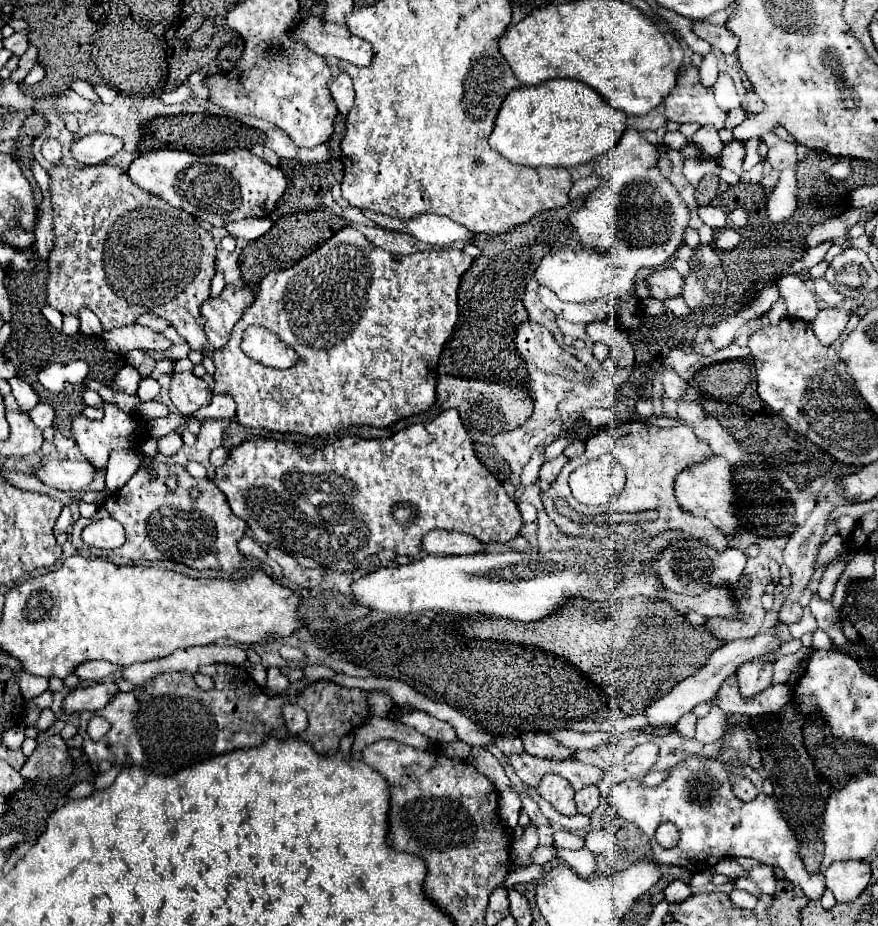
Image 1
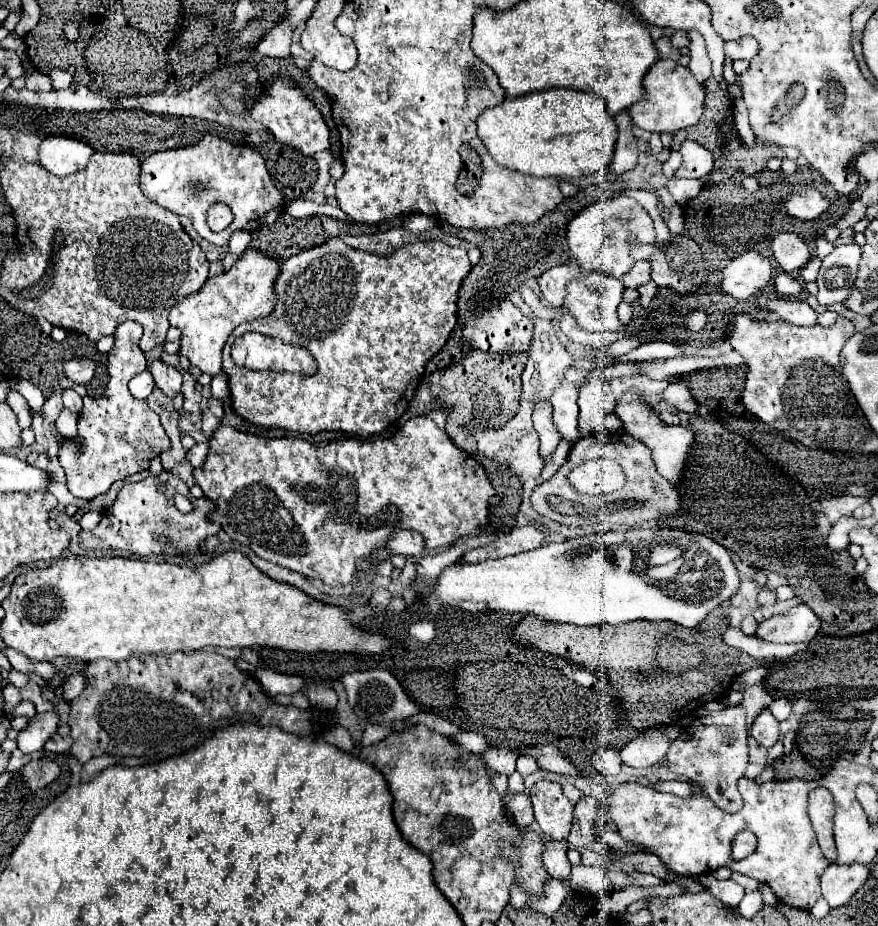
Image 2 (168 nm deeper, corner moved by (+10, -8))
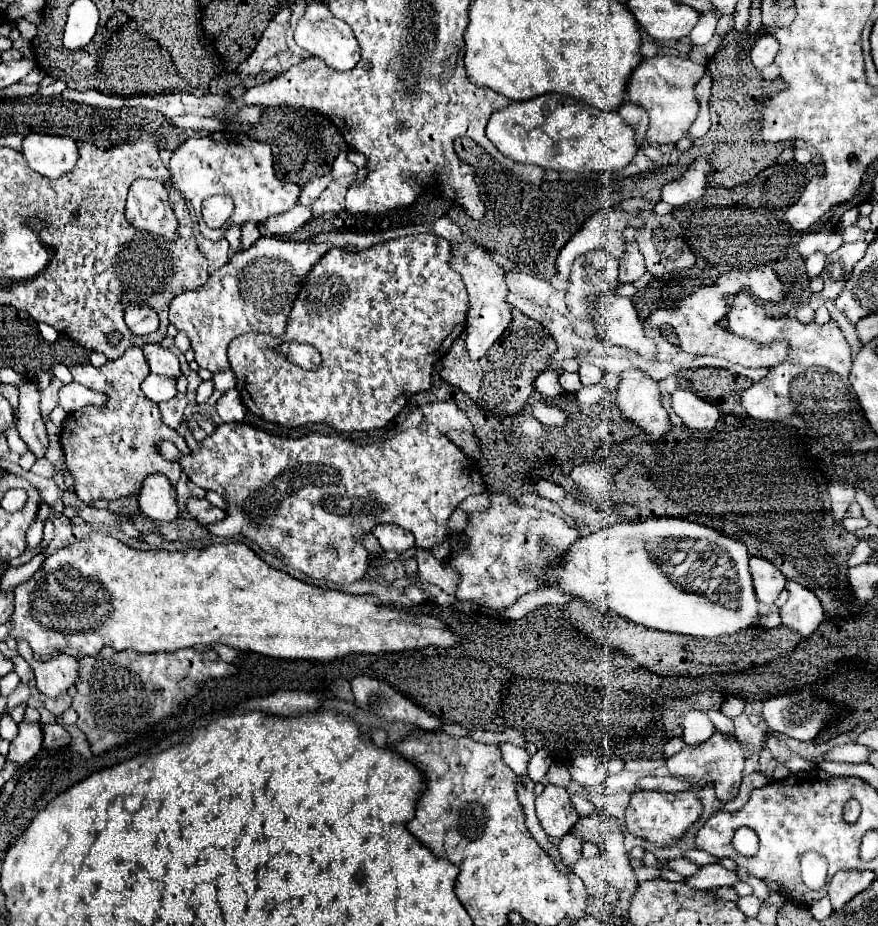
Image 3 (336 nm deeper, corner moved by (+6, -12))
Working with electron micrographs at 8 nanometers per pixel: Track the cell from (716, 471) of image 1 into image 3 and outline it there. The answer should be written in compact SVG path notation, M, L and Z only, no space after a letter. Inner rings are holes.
M628 368L622 372L618 384L620 408L624 402L630 404L630 420L642 428L644 434L650 434L650 438L660 438L670 430L668 414L660 402L658 382L640 368Z

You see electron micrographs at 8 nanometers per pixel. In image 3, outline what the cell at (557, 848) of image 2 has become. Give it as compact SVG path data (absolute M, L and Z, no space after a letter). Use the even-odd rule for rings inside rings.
M566 834L562 840L560 840L560 844L558 844L558 850L560 850L560 854L562 854L562 860L564 860L564 864L566 866L570 866L572 868L572 864L582 856L582 844L584 844L584 840L582 838L578 838L576 834Z

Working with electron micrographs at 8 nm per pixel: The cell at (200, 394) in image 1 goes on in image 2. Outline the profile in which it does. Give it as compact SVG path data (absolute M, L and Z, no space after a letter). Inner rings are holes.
M154 360L150 366L150 372L154 376L156 386L164 392L166 398L174 400L176 394L182 392L182 374L176 368L166 366L162 360Z

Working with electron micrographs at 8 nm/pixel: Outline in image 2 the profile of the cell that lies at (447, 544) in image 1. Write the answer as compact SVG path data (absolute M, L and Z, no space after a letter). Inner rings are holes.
M398 530L390 538L390 546L388 548L390 548L392 554L402 554L406 558L414 558L414 556L422 554L426 544L424 544L422 534L412 532L412 530Z

